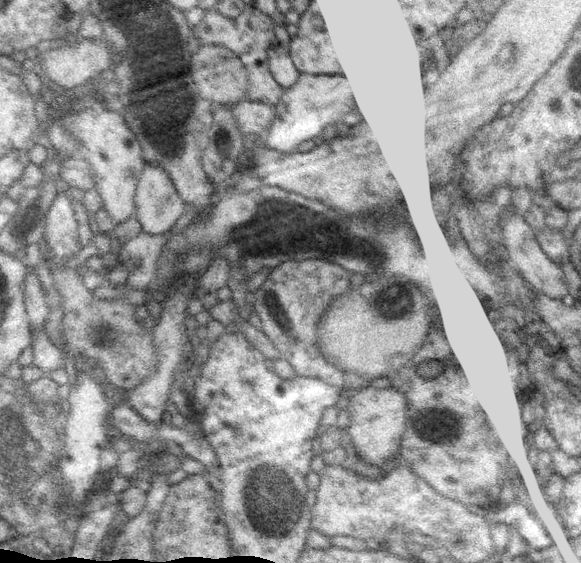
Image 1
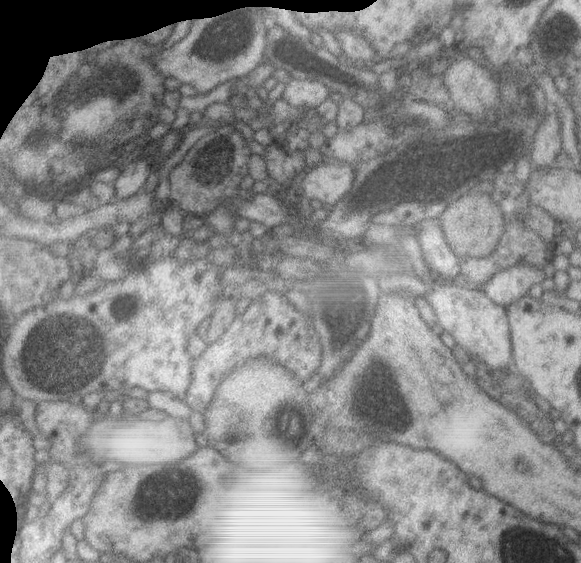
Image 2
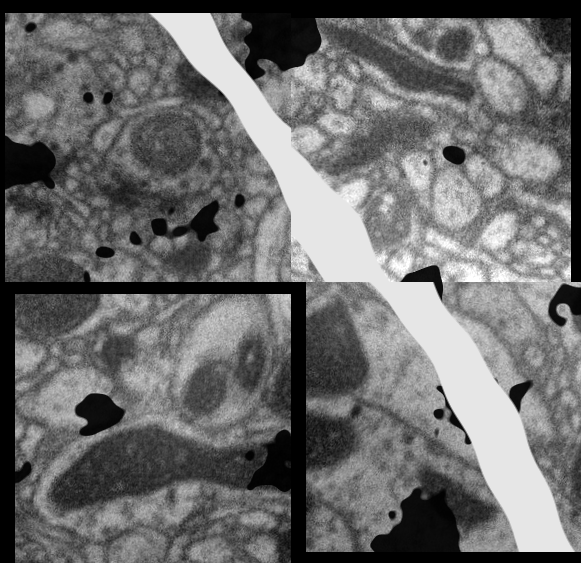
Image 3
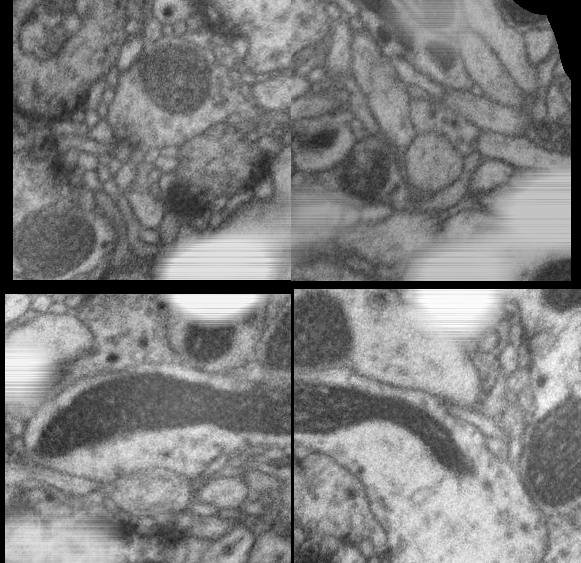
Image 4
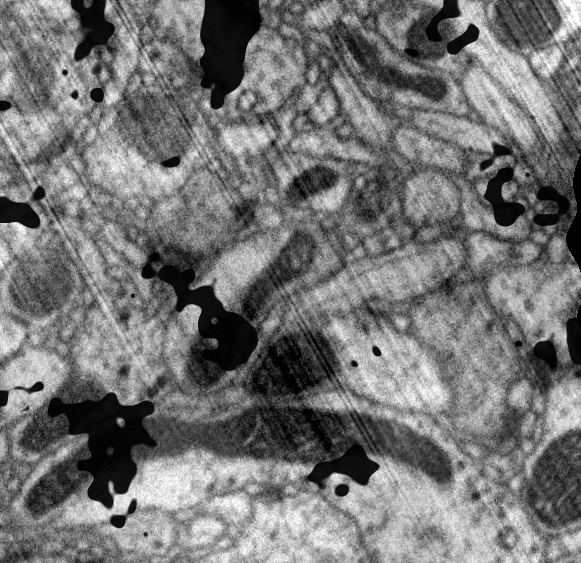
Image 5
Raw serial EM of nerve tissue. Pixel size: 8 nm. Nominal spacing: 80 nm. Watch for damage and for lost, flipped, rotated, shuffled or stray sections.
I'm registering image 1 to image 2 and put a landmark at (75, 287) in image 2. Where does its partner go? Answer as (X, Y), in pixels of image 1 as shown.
(213, 471)

